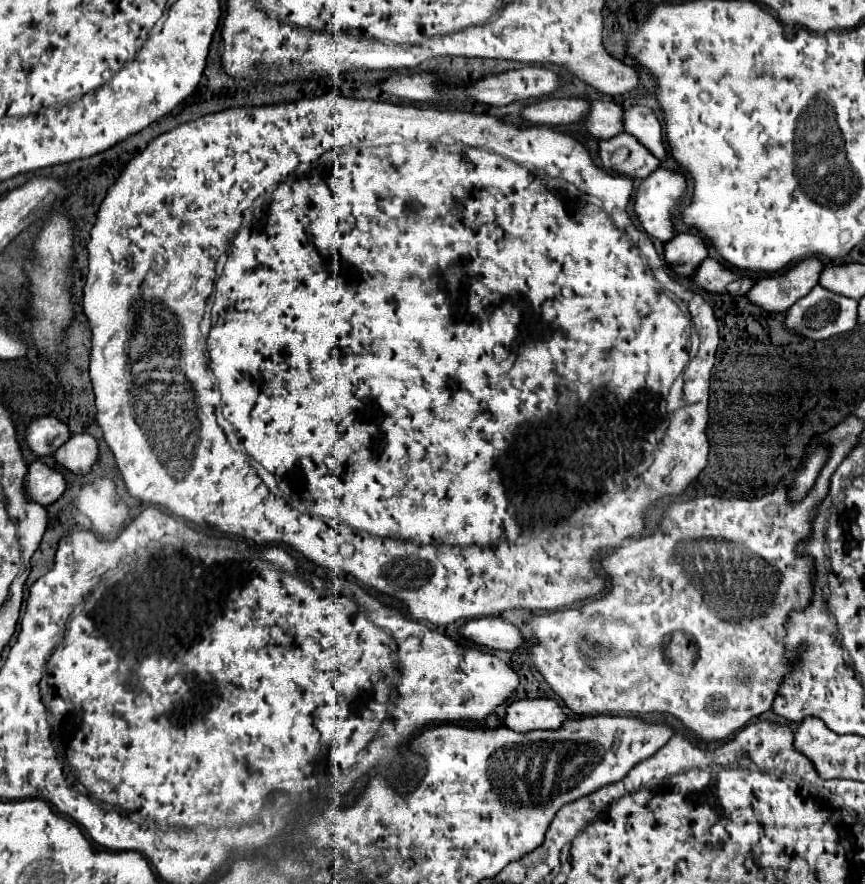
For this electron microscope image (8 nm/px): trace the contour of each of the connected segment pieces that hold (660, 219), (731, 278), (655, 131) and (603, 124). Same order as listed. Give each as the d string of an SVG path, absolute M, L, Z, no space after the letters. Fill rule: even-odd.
M660 168L642 180L636 190L634 212L652 238L662 242L674 238L674 222L670 212L680 206L684 194L686 178L682 172Z
M706 258L700 268L694 274L694 280L708 292L716 294L732 294L732 296L744 296L750 286L754 286L754 278L740 276L734 270L730 270L724 262Z
M632 106L624 112L624 132L636 136L656 158L666 158L668 152L662 140L662 124L656 112L648 106Z
M594 100L584 126L592 136L600 140L612 138L614 134L622 132L622 110L624 108L618 102Z

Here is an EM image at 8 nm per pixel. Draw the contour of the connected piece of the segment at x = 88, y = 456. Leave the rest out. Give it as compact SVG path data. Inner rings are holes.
M74 434L56 450L56 462L74 474L90 474L98 460L98 440L90 434Z

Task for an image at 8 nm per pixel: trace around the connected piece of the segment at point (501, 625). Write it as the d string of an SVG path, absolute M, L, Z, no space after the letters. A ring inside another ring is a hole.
M480 618L470 620L460 628L460 634L476 644L494 648L494 650L518 650L528 646L528 640L520 630L502 618Z

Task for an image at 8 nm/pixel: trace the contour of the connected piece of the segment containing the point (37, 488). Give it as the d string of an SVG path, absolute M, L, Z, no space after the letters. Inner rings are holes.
M40 460L30 464L28 478L26 478L26 492L32 500L48 506L64 494L66 486L68 486L68 482L66 482L62 470L50 468L48 464L44 464Z

